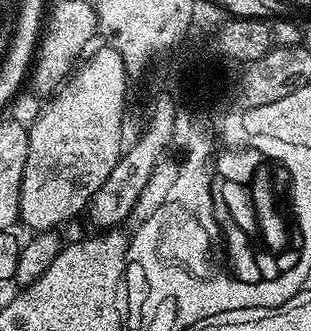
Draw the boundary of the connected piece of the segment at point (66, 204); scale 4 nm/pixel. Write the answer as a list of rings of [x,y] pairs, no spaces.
[[[102,46],[83,64],[42,103],[45,105],[41,113],[34,118],[33,125],[30,123],[27,128],[29,145],[19,194],[19,220],[33,232],[48,232],[61,226],[57,224],[67,223],[72,216],[80,212],[82,215],[88,209],[91,197],[99,191],[103,182],[107,182],[111,170],[115,170],[115,162],[123,154],[121,127],[125,124],[125,91],[131,84],[131,77],[122,63],[115,62],[115,53],[108,46]]]

